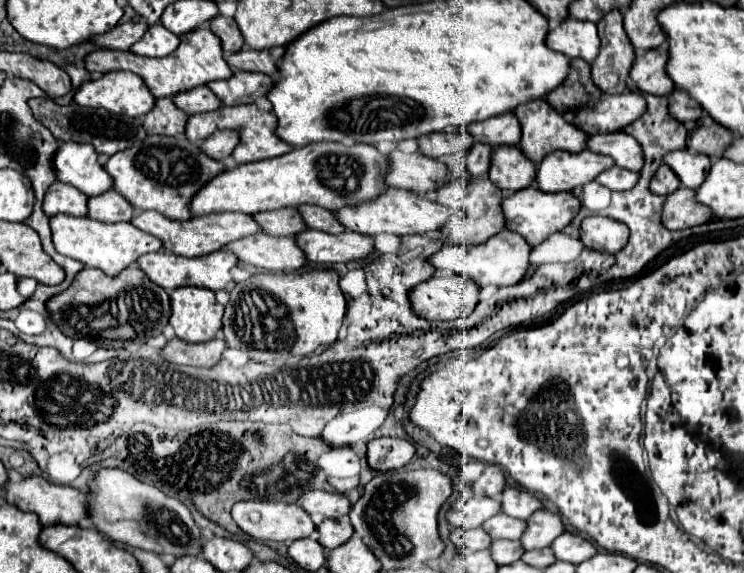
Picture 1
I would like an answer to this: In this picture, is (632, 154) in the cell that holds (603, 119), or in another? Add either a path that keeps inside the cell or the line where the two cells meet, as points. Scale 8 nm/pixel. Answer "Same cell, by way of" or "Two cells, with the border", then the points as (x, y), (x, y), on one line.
Two cells, with the border (589, 136), (593, 136), (596, 134), (613, 134), (614, 132), (623, 131)

